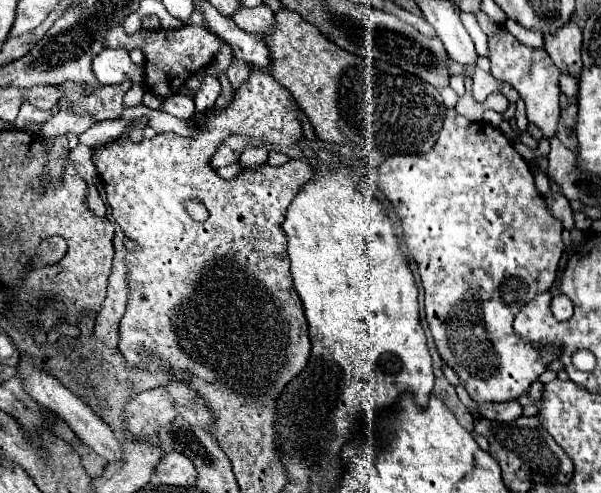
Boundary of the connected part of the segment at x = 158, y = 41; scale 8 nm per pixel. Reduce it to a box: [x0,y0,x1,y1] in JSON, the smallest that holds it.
[105,23,221,99]

